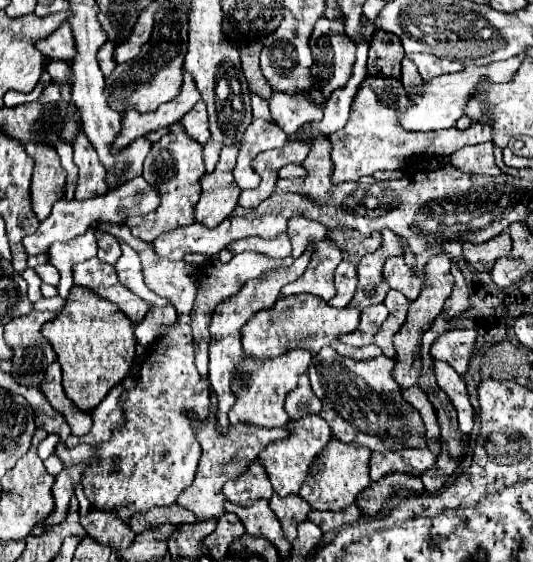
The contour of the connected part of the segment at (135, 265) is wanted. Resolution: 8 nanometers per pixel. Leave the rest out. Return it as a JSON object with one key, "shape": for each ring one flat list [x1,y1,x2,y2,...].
{"shape":[[119,240,119,246,123,248,123,256,121,260,115,264,115,270,119,274,119,280,123,280,123,286,131,288,131,292,135,292,135,296,139,296,141,300,147,300,149,304,169,304,165,298,157,296,155,292,151,292,143,280,143,272,141,272,141,260,139,254,135,250,129,248,129,244,123,244]]}

